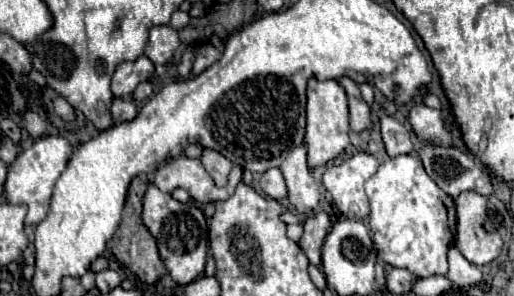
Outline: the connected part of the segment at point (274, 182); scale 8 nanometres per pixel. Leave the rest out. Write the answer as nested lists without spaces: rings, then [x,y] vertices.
[[[269,168],[263,176],[261,176],[261,188],[267,196],[275,198],[275,200],[285,200],[287,198],[287,186],[283,180],[283,174],[279,168]]]

